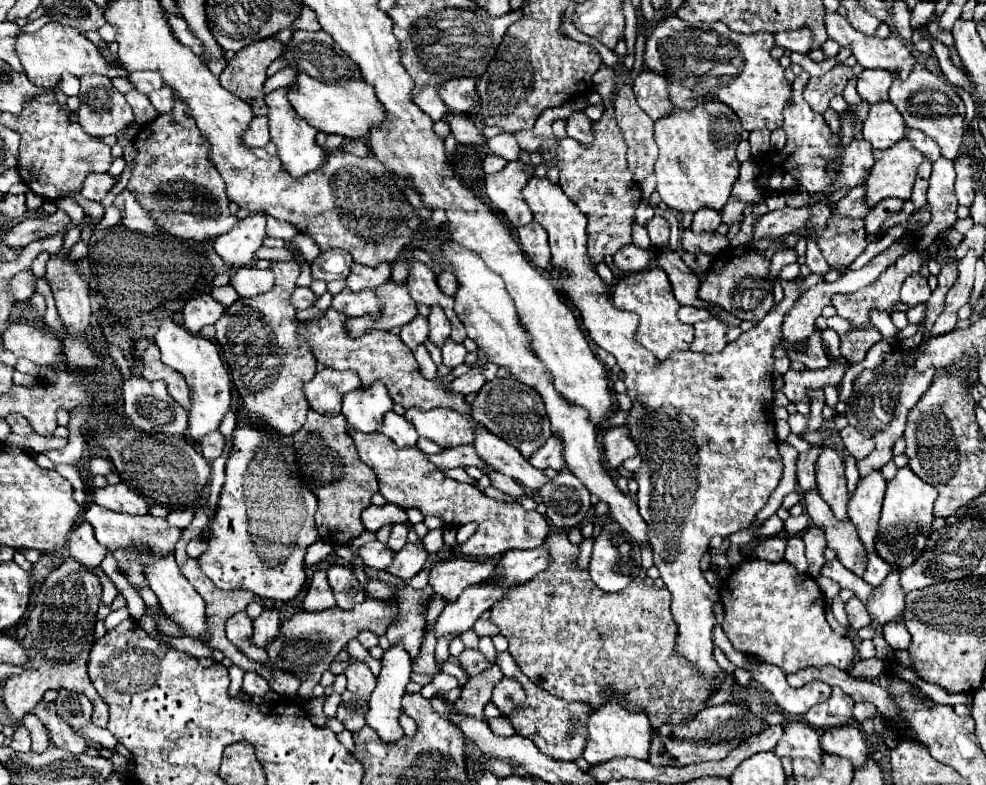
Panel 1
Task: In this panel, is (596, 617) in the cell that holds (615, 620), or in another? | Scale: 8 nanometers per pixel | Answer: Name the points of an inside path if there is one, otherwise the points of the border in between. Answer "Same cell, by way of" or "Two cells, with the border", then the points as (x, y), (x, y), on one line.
Same cell, by way of (606, 617)

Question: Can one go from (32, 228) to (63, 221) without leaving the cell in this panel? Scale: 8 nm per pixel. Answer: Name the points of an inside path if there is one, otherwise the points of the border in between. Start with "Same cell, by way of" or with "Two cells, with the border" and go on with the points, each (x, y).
Same cell, by way of (52, 226)

